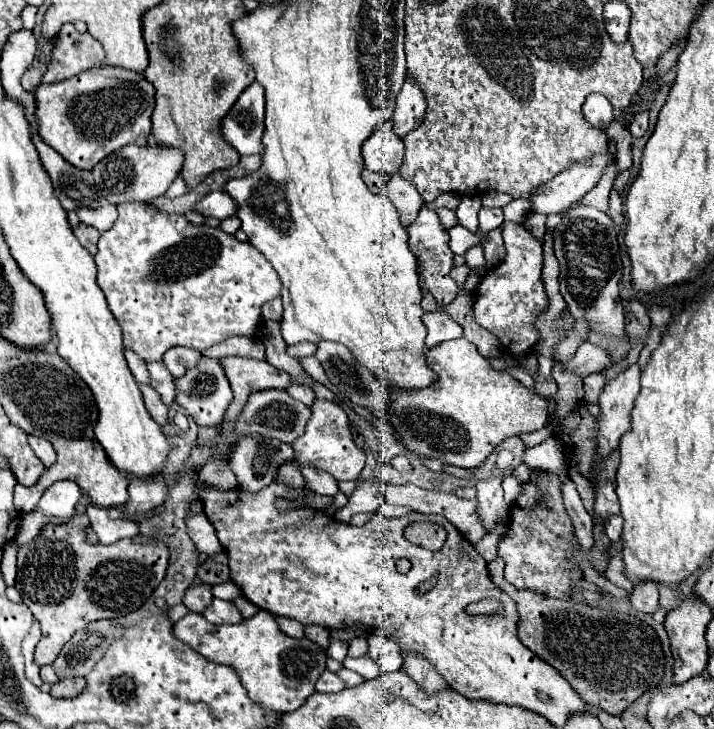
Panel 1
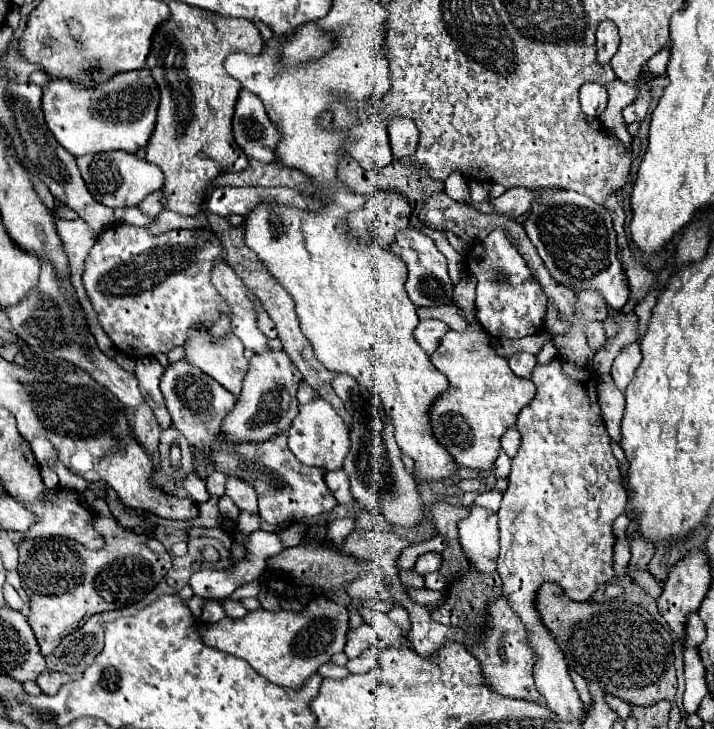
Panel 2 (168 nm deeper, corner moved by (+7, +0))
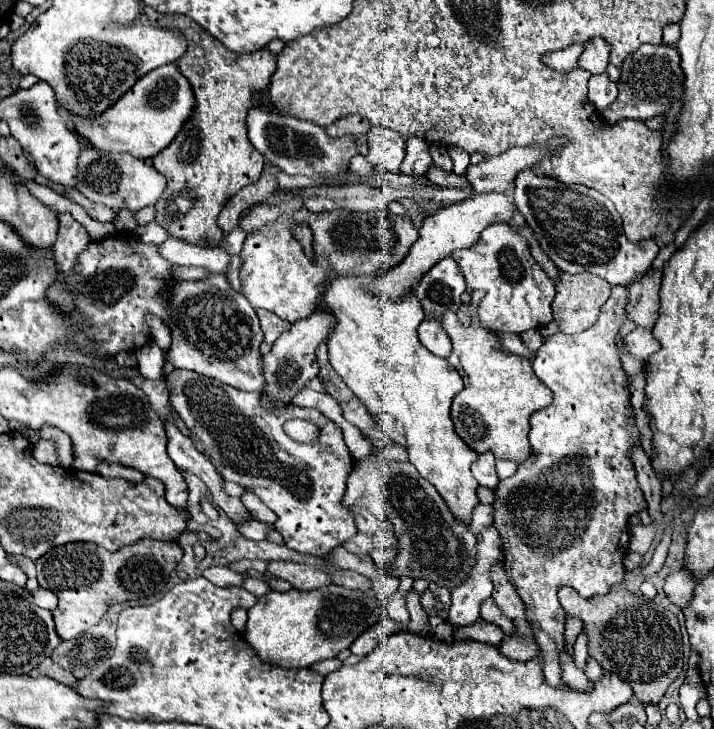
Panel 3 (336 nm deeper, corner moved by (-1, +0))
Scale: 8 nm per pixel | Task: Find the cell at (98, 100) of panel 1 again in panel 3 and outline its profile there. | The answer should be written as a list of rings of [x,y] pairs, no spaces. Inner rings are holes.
[[[175,63],[157,67],[141,77],[127,93],[123,93],[107,111],[89,119],[69,113],[75,133],[93,149],[107,153],[131,153],[133,157],[155,157],[179,133],[185,117],[193,111],[193,93],[189,81],[181,77]]]

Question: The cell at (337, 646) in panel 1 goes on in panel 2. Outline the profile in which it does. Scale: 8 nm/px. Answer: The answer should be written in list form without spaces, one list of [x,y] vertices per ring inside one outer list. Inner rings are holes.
[[[363,623],[361,627],[353,629],[347,633],[347,645],[345,645],[345,655],[347,657],[359,657],[363,649],[367,649],[369,645],[375,645],[377,635],[375,629],[367,623]]]

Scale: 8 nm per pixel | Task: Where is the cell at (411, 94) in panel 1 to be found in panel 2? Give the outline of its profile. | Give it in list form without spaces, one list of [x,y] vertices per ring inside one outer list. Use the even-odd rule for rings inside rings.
[[[391,117],[387,131],[389,131],[393,157],[395,159],[413,157],[413,153],[417,149],[417,141],[419,141],[419,131],[413,125],[413,121],[403,119],[403,117]]]

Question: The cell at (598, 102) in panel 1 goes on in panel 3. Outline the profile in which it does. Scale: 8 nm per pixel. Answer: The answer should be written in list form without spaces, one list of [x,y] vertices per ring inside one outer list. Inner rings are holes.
[[[607,73],[603,75],[593,75],[589,79],[589,101],[597,111],[605,109],[617,99],[617,85],[609,81]]]

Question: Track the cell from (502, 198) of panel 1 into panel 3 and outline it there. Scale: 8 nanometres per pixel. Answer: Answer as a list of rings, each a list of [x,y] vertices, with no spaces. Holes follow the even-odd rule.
[[[525,169],[515,177],[514,203],[521,215],[525,217],[527,225],[533,229],[541,249],[549,255],[549,259],[555,263],[555,267],[563,273],[593,273],[601,279],[605,279],[609,285],[621,285],[629,287],[637,277],[643,277],[645,271],[651,267],[659,247],[655,245],[653,239],[641,241],[641,245],[631,243],[625,237],[621,217],[615,209],[615,205],[603,197],[599,191],[583,187],[583,185],[563,185],[551,177],[539,175],[533,169]]]

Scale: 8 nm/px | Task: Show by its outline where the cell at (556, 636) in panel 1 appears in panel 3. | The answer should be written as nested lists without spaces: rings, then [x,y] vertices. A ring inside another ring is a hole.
[[[615,585],[611,587],[611,591],[603,597],[591,597],[591,599],[583,599],[579,597],[579,593],[571,587],[561,587],[559,589],[559,603],[565,609],[567,617],[579,617],[583,621],[583,629],[587,633],[589,639],[589,655],[593,659],[597,659],[597,663],[607,671],[607,673],[615,673],[619,675],[623,681],[627,681],[633,689],[633,695],[641,701],[641,703],[651,703],[657,705],[667,687],[679,677],[679,673],[683,671],[683,645],[681,645],[681,627],[679,627],[679,619],[663,609],[661,605],[647,601],[643,597],[635,597],[631,595],[623,585]]]

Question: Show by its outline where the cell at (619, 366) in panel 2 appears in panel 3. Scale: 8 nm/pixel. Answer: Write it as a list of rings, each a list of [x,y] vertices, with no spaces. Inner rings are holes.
[[[633,329],[629,335],[625,335],[625,347],[629,355],[641,359],[643,363],[649,359],[651,353],[659,349],[651,331],[645,331],[645,329]]]

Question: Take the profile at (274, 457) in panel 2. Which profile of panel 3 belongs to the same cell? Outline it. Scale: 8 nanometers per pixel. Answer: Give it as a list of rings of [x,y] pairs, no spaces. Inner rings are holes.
[[[175,369],[173,373],[165,377],[165,383],[169,389],[169,403],[177,411],[177,415],[183,419],[187,429],[191,431],[195,447],[203,455],[207,455],[207,459],[215,465],[217,473],[225,481],[239,483],[245,489],[253,491],[279,517],[275,521],[275,529],[283,535],[287,547],[299,553],[321,557],[357,533],[351,509],[341,505],[345,485],[347,485],[347,475],[353,467],[353,457],[349,455],[341,429],[331,419],[327,419],[321,411],[293,405],[293,409],[287,409],[287,411],[281,409],[281,413],[269,413],[269,409],[261,409],[259,391],[257,393],[237,391],[217,379],[211,379],[207,375],[187,371],[187,369]],[[289,419],[311,421],[313,425],[319,427],[319,439],[315,443],[299,443],[291,439],[283,431],[283,425]]]

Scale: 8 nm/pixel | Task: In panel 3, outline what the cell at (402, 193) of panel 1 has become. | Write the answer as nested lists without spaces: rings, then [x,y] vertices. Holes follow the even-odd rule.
[[[307,209],[295,211],[291,217],[283,215],[279,221],[271,223],[263,233],[249,235],[245,239],[243,251],[241,251],[241,289],[243,295],[249,299],[253,307],[263,307],[267,311],[273,311],[281,319],[295,323],[299,319],[309,317],[309,313],[315,311],[319,305],[321,293],[329,285],[333,273],[335,275],[373,275],[379,271],[389,271],[395,265],[399,265],[405,255],[409,253],[413,241],[417,241],[417,229],[411,221],[411,217],[393,215],[387,209],[371,211],[371,213],[351,213],[351,211],[333,211],[333,213],[309,213]],[[307,223],[313,231],[313,259],[305,255],[303,245],[295,239],[291,233],[291,227]]]

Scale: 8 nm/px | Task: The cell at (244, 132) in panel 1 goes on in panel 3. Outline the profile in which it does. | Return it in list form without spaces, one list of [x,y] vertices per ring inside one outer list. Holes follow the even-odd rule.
[[[251,107],[247,113],[249,141],[253,147],[273,165],[289,175],[339,175],[347,173],[349,159],[357,155],[357,147],[351,135],[341,139],[331,139],[323,127],[313,125],[303,119],[295,119],[289,115],[273,115],[265,113],[259,107]]]

